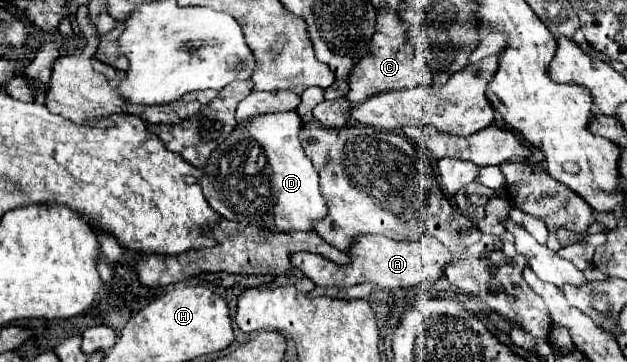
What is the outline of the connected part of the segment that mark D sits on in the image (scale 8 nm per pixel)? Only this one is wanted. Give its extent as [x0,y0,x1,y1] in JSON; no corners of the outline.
[199,111,327,231]

